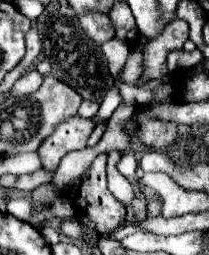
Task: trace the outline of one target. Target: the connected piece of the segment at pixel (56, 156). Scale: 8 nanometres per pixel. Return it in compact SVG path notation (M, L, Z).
M73 116L69 120L63 120L61 124L57 124L55 132L51 136L47 136L41 142L41 148L37 150L37 154L41 156L41 164L45 170L55 172L55 164L71 150L81 150L87 144L87 138L91 136L95 128L95 122L85 120L81 116Z

